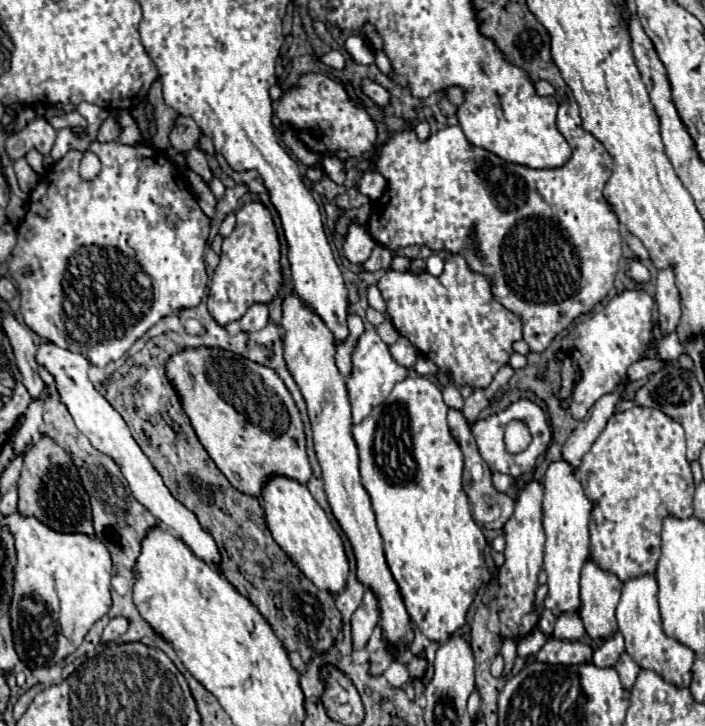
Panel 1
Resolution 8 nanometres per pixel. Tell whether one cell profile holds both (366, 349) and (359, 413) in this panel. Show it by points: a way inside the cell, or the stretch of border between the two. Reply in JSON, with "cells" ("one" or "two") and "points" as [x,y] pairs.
{"cells":"one","points":[[357,360],[373,369]]}

